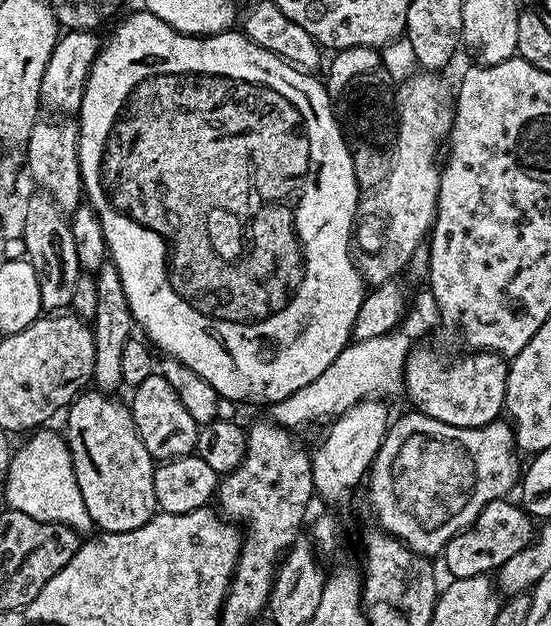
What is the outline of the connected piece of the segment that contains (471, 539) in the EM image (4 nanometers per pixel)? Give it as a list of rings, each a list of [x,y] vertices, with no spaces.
[[[495,498],[453,540],[447,542],[443,549],[441,561],[447,565],[447,570],[451,573],[452,579],[468,578],[469,576],[490,575],[492,572],[498,572],[505,564],[505,560],[510,560],[512,556],[517,556],[521,548],[530,544],[533,537],[533,519],[522,505],[511,503],[507,498]]]

